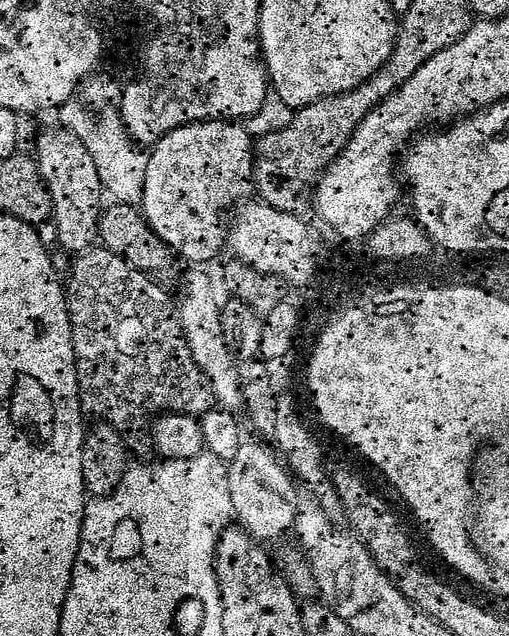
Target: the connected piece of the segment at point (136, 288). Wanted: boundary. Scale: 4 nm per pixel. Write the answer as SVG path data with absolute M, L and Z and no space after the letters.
M101 246L85 248L77 253L70 264L70 277L65 277L64 291L66 293L66 309L70 315L70 333L72 334L72 346L74 347L74 365L78 371L78 401L83 413L87 417L95 416L98 422L105 422L119 430L126 430L129 424L145 418L149 412L153 414L165 414L167 412L181 412L184 416L201 417L206 411L215 407L214 391L210 389L210 383L206 381L206 375L200 370L200 366L192 358L192 350L186 341L186 335L178 324L175 309L172 307L172 296L165 292L158 284L153 284L151 277L138 268L123 260L121 256L110 252Z

